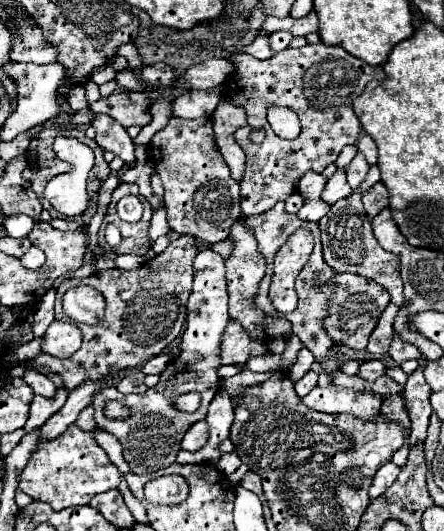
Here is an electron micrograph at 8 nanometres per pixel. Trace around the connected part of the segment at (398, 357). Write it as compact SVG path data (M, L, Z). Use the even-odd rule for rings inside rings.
M395 336L393 338L393 344L391 344L391 350L389 350L389 356L393 362L397 364L403 364L407 360L419 360L421 358L421 352L409 344L401 344L401 338Z

